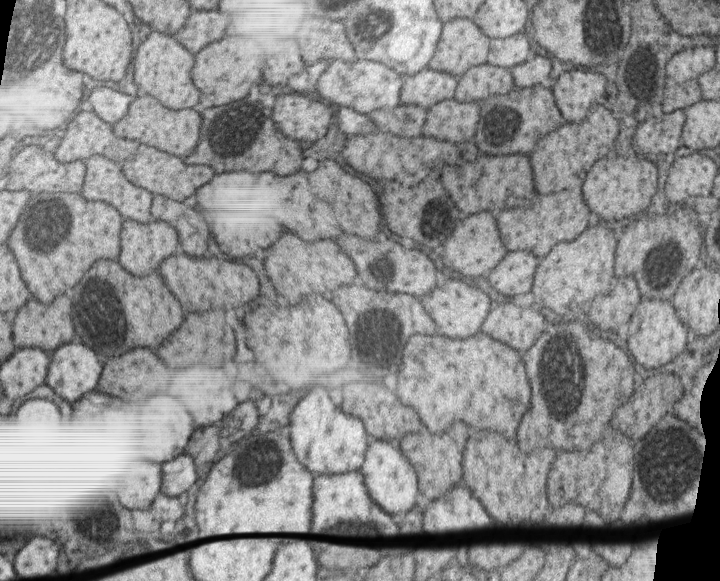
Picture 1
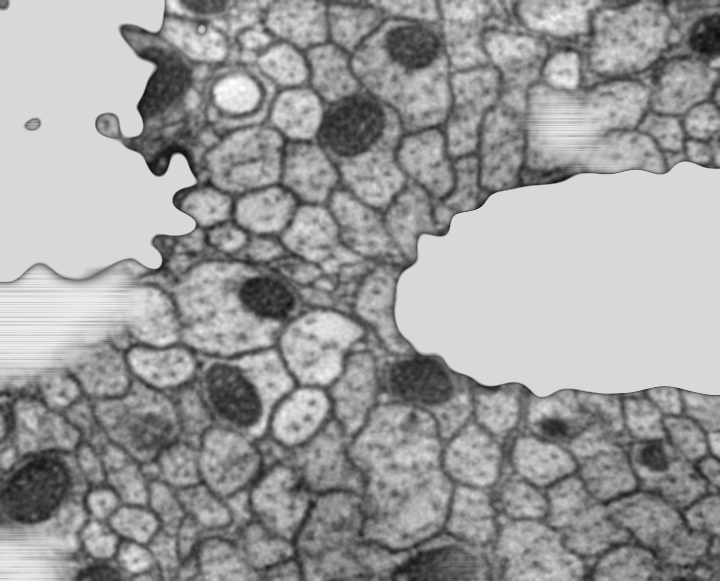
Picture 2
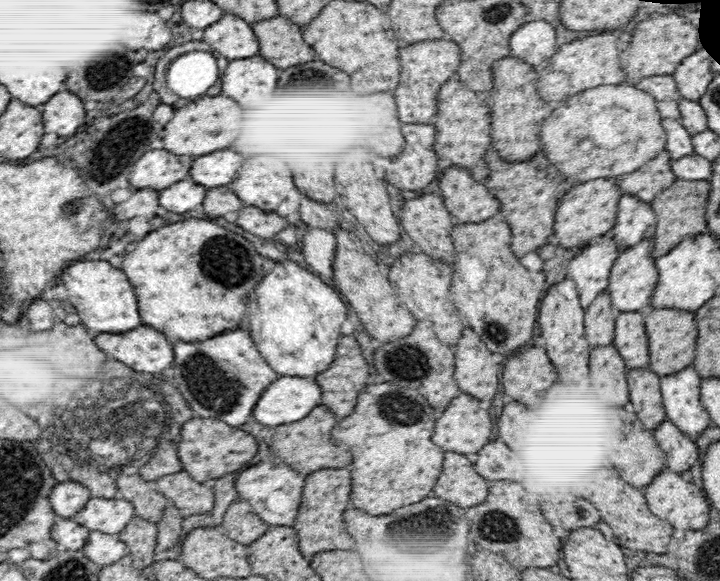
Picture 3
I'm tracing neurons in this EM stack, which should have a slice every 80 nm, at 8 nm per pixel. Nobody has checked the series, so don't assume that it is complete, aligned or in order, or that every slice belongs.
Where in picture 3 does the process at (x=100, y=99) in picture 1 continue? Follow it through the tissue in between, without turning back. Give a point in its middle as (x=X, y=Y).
(x=534, y=42)

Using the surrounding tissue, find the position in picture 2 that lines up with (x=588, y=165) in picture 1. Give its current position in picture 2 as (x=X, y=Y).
(x=642, y=543)

